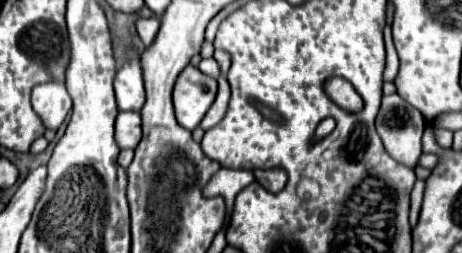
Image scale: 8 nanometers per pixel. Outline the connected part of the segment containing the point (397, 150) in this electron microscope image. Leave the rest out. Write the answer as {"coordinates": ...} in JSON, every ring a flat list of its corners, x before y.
{"coordinates":[[386,95,382,97,382,107,376,117,376,131,384,143,384,149,398,163,416,167,418,157,422,155,422,133,424,117,418,109,406,103,402,97]]}

